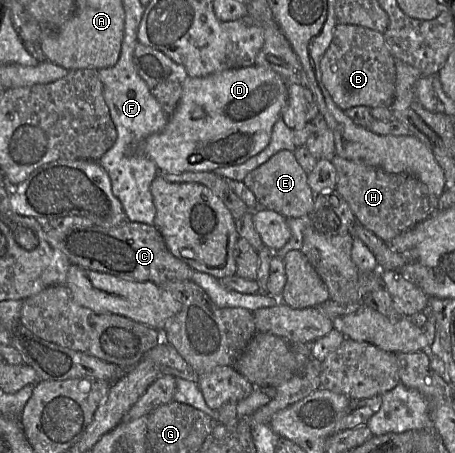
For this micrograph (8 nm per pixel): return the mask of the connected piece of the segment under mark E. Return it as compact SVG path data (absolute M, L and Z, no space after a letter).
M281 150L250 171L243 183L254 194L259 207L278 212L286 218L301 218L311 212L315 198L307 176L297 162L294 152Z

